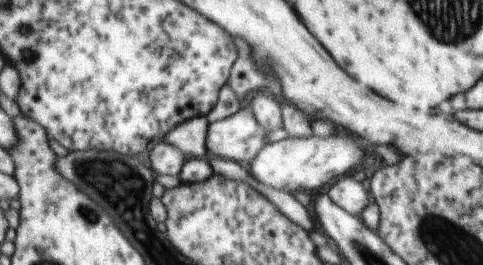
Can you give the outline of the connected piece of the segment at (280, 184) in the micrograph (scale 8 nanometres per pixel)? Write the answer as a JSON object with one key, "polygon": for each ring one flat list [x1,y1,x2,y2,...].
{"polygon":[[338,130,327,137,292,137,273,142,264,147,251,162,249,172,261,183,280,190,316,190,330,180,344,176,352,166,360,164,364,148,352,138,352,134]]}

